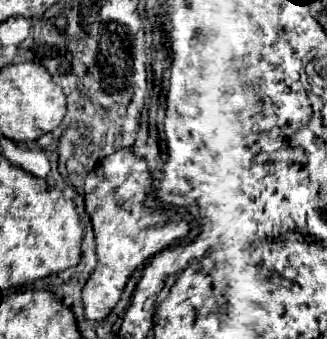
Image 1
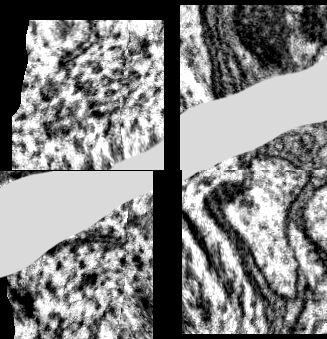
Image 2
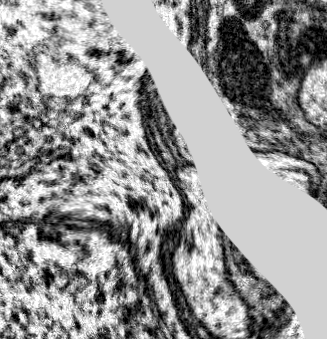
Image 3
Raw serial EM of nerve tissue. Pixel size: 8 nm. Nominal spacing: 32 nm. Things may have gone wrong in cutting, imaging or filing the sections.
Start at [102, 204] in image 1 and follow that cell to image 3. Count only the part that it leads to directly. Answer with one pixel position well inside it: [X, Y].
[199, 253]

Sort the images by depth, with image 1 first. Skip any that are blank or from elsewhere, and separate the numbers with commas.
1, 2, 3

